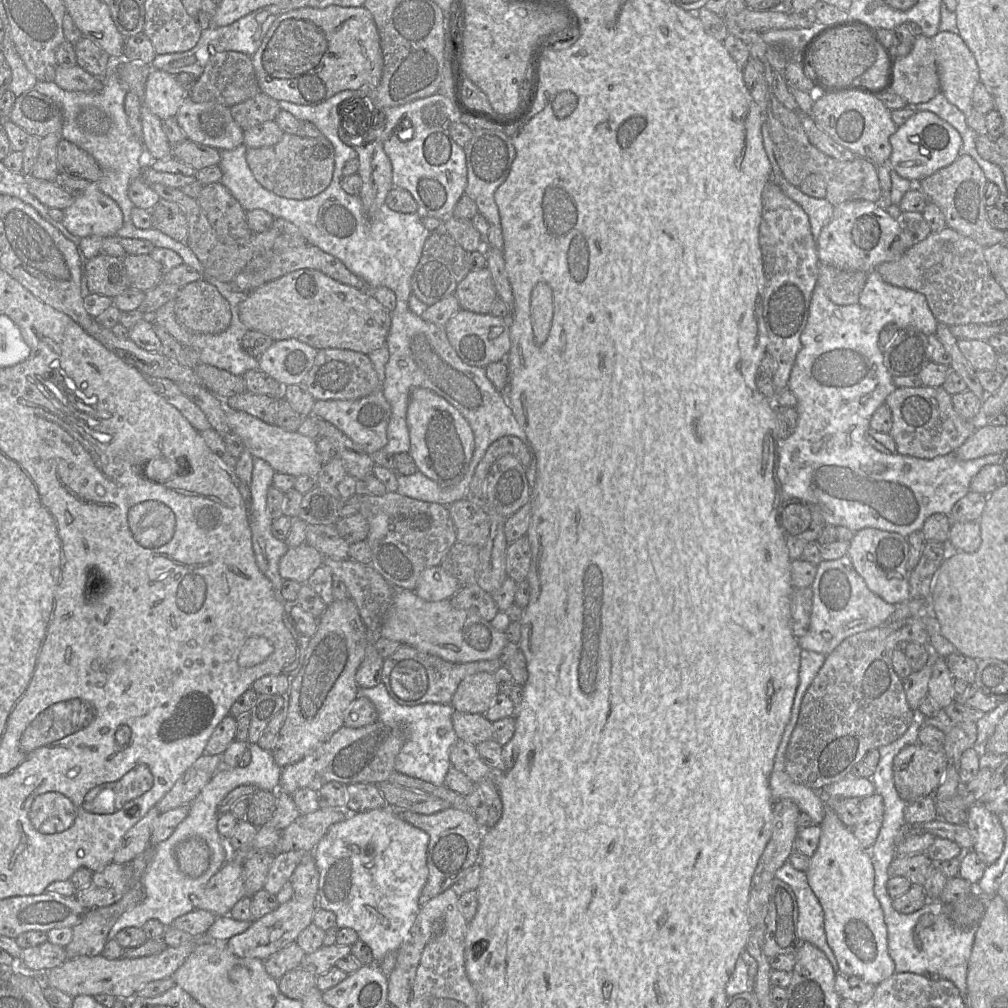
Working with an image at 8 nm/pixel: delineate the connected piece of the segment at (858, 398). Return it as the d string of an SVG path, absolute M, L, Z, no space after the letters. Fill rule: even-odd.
M877 269L868 273L868 278L865 287L860 294L859 301L852 305L840 306L834 304L826 295L823 287L816 284L811 297L807 324L800 336L802 346L796 356L788 384L789 390L791 390L797 398L796 409L798 411L799 420L793 434L780 444L778 451L777 479L781 487L783 498L802 499L817 505L826 525L832 525L835 527L844 526L852 530L854 533L864 528L876 528L883 531L898 533L908 538L911 533L922 530L924 522L931 515L942 513L949 516L953 506L969 492L970 482L980 469L990 464L1002 463L1005 454L991 454L974 460L964 461L957 458L954 452L951 452L943 456L937 456L933 459L921 459L901 455L897 452L895 454L885 454L874 448L867 441L866 437L870 430L870 420L872 415L882 404L885 404L888 395L897 389L893 382L893 376L884 365L884 352L880 349L878 344L880 332L888 324L895 324L899 329L913 328L922 332L926 336L930 336L936 334L938 322L932 314L926 297L923 294L886 283ZM876 463L884 465L884 470L882 472L876 472L874 470L874 465Z

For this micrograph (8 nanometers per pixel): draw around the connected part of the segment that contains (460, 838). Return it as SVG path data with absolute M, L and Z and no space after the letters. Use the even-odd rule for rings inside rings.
M450 807L431 815L423 815L404 809L395 809L404 821L422 829L429 835L427 848L428 878L419 897L422 907L454 883L464 880L469 868L480 859L483 830L469 811Z

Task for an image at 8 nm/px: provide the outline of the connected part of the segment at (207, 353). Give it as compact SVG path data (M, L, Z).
M205 278L205 280L214 285L220 294L229 302L231 322L229 327L219 334L194 334L192 336L192 348L188 349L196 352L196 360L198 363L212 365L243 377L245 372L259 368L258 358L246 353L241 345L242 338L248 331L248 328L241 322L238 309L239 304L246 299L249 293L235 290L230 282L221 282L215 278Z

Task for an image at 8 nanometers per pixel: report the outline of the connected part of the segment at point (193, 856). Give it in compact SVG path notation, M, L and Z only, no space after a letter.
M190 837L177 844L174 855L179 871L191 879L201 876L211 861L208 845L198 837Z

